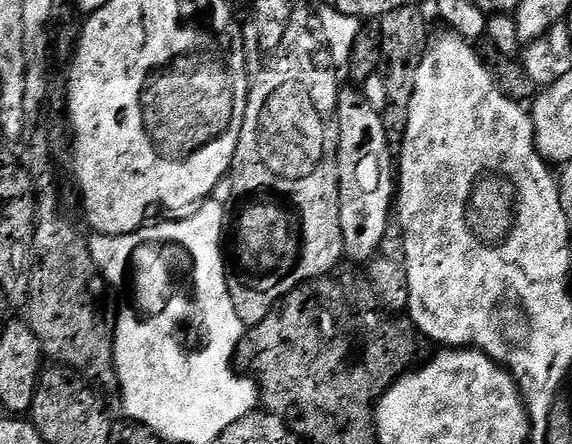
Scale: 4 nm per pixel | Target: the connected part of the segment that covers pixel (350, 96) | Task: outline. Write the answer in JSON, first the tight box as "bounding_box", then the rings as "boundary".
{"bounding_box":[336,88,394,263],"boundary":[[[341,88],[336,118],[340,128],[338,163],[344,257],[366,263],[374,255],[378,243],[382,243],[394,209],[394,153],[386,139],[381,110],[370,107],[359,88]]]}

